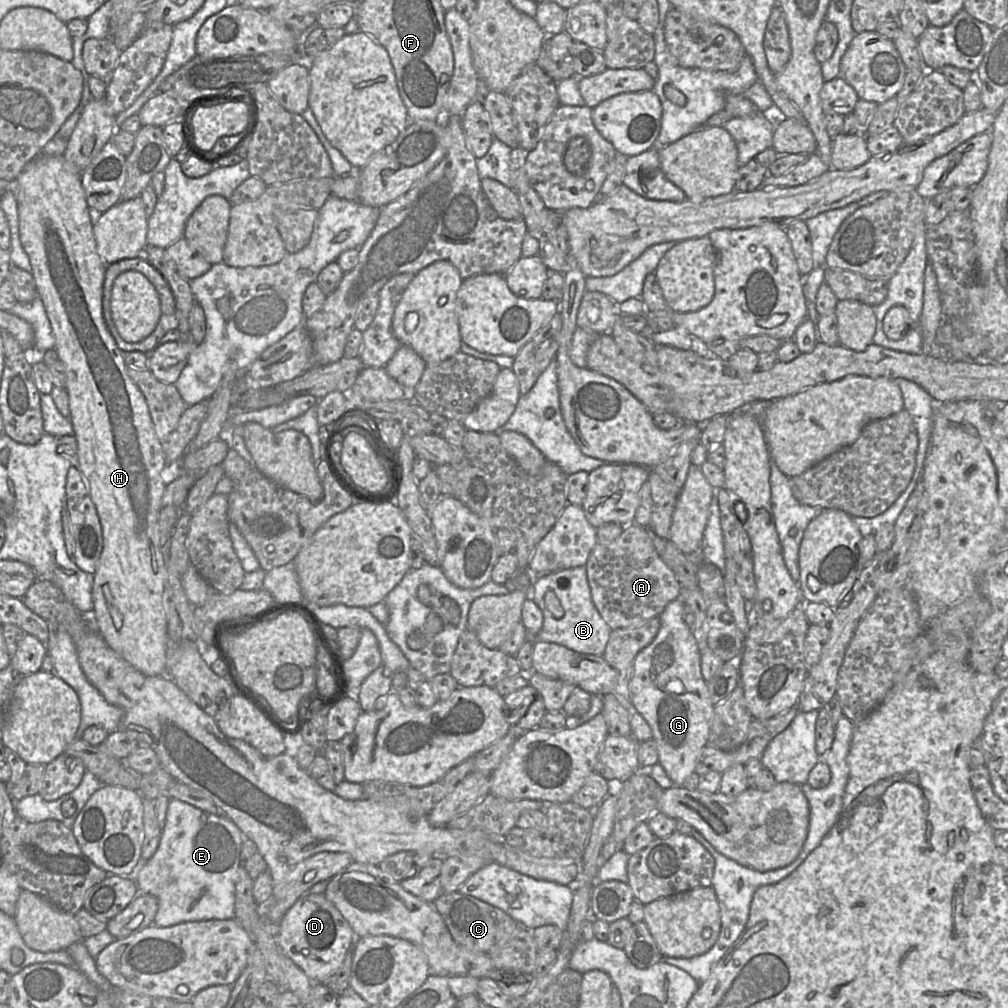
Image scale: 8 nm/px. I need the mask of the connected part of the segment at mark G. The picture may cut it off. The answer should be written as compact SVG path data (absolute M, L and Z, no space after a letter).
M675 599L661 612L659 631L654 640L636 655L630 682L632 712L638 712L650 726L652 739L657 746L659 764L675 786L685 786L696 778L697 760L708 744L714 713L714 704L701 672L701 653L692 629L683 619L684 607L681 599Z

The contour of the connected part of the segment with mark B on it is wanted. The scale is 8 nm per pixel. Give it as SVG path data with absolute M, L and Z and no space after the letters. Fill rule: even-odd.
M586 564L536 577L533 582L533 601L543 613L539 641L560 644L582 654L603 656L612 629L593 603ZM547 591L555 593L564 609L564 615L559 619L546 606L544 597Z

